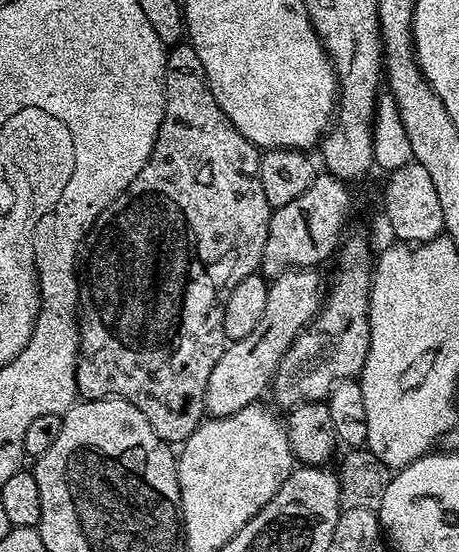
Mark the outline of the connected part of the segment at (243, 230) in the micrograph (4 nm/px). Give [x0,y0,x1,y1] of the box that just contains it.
[77,43,271,443]

